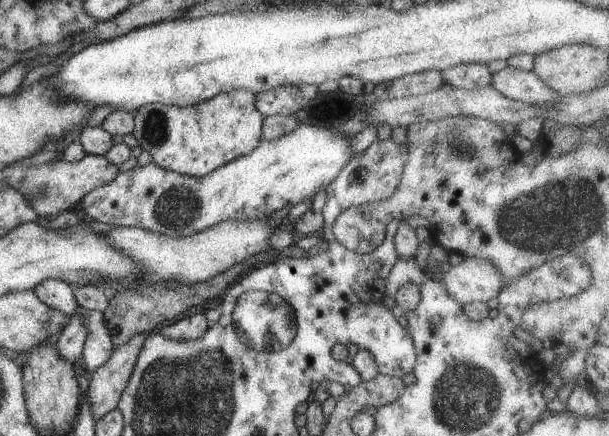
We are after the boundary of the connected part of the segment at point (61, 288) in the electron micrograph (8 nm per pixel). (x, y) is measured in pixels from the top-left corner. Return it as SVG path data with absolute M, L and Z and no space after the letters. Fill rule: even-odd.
M44 279L36 286L33 286L31 291L48 308L58 310L60 314L66 314L68 317L74 313L77 302L74 298L73 287L66 284L66 282L56 279Z

